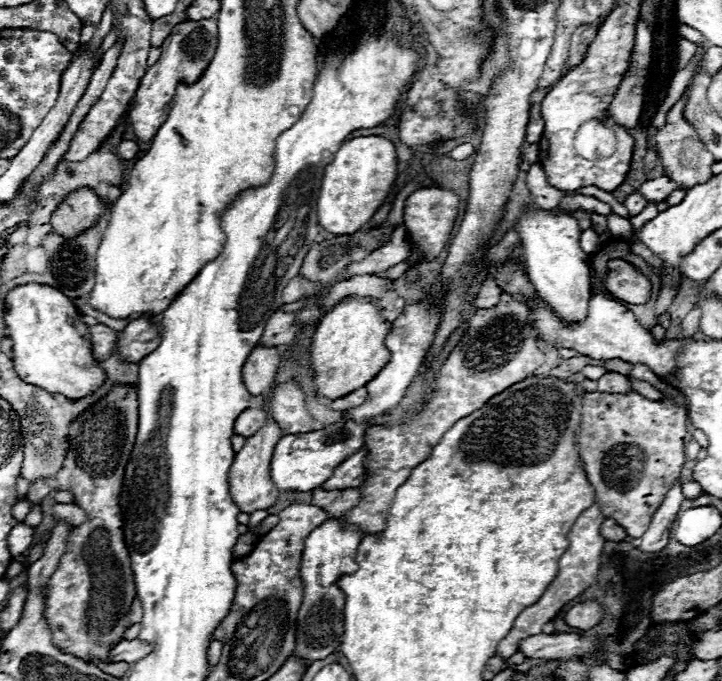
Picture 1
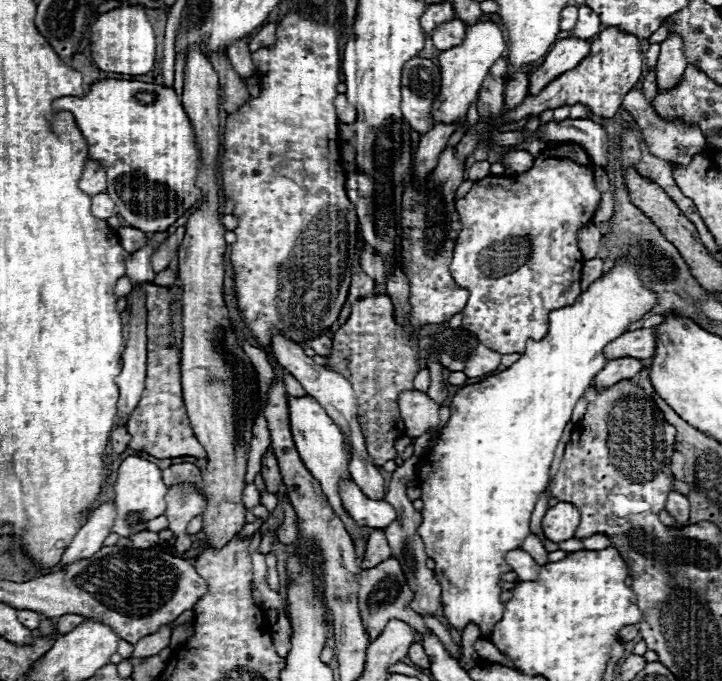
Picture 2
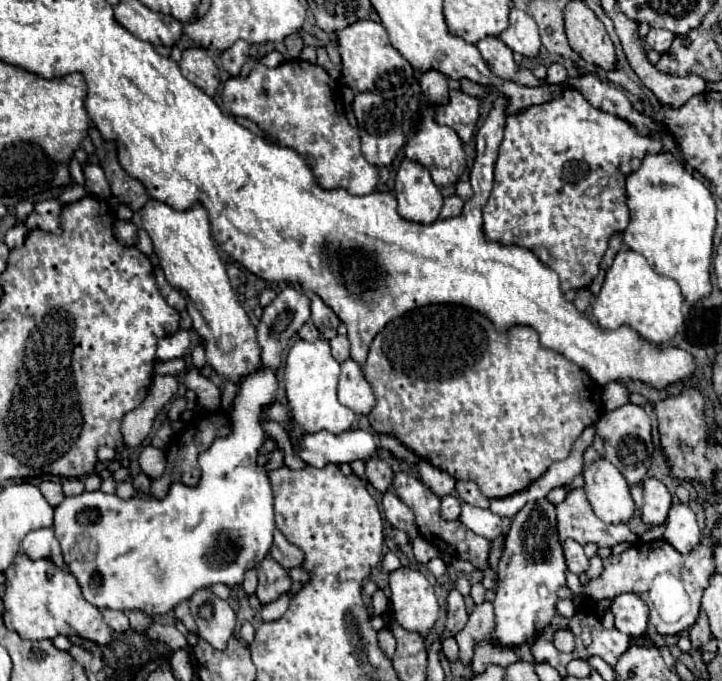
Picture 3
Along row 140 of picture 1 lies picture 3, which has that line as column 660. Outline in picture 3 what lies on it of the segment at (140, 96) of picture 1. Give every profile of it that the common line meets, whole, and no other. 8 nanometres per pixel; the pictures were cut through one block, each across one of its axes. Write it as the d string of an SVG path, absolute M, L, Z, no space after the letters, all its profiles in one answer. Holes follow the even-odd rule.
M564 88L554 100L528 106L508 116L494 168L494 188L482 208L484 234L488 240L532 250L560 276L564 292L586 288L598 274L608 238L628 226L626 178L638 170L646 154L656 152L662 152L658 138L636 134L626 120L590 106L578 90Z

